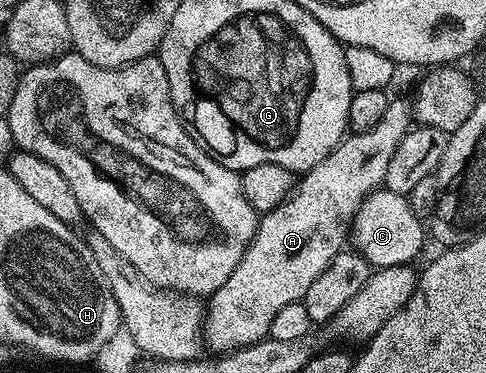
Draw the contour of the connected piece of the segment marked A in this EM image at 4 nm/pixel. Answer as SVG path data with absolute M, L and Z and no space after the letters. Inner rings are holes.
M391 99L384 118L380 118L372 130L354 132L343 138L322 161L304 173L297 181L296 190L284 203L259 219L244 258L240 258L236 270L232 270L228 282L224 282L224 286L220 286L220 290L209 297L208 309L204 314L204 340L209 347L211 344L219 350L233 350L269 337L272 318L276 318L276 313L284 310L284 306L301 302L304 294L308 294L308 286L312 286L312 282L324 274L328 262L332 262L332 258L336 258L336 254L347 247L355 214L371 192L383 187L388 162L411 127L411 101Z

